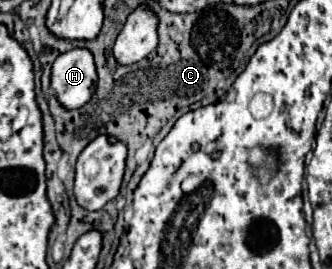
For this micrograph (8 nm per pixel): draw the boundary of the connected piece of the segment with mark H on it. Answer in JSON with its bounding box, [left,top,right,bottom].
[50,48,98,110]

